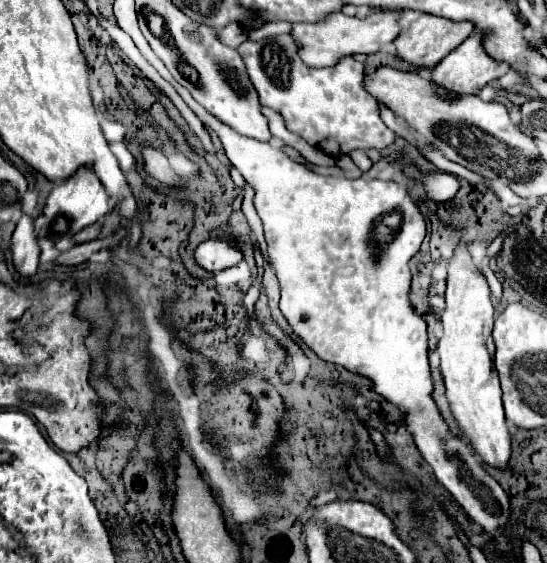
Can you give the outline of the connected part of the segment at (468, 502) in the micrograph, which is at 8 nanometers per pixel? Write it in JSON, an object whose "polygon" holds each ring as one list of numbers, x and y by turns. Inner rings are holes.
{"polygon":[[174,82,178,94,184,102,194,110,194,114,216,132,220,138,226,156,240,170,246,182,256,190,254,206,264,226,266,252,272,260,276,276,280,280,282,298,280,310,290,322,292,330,326,362,340,364,350,372,358,372,370,378,376,386,376,392,390,400,392,404,406,408,406,422,414,434,416,446,420,448,424,460,434,468,434,474,440,484,444,484,458,504,468,512,468,516,478,522,484,530,496,532,498,526,508,522,510,504,502,486,480,466,474,452,462,438,456,436,440,416,436,402,432,400,432,380,428,366,428,336,426,322,412,310,410,306,410,258,420,250,422,244,422,220,424,220,424,236,426,236,426,218,418,210,418,202,396,182,386,180,362,180,362,178,336,178,336,176,320,176,310,172,308,168,292,162,282,148,272,146,270,142,260,142,248,136,234,132,228,124,214,120,210,112,206,112,192,96],[400,212,400,226,394,232,392,242,382,256,374,254,374,246,370,242,376,224,382,220,382,214]]}

